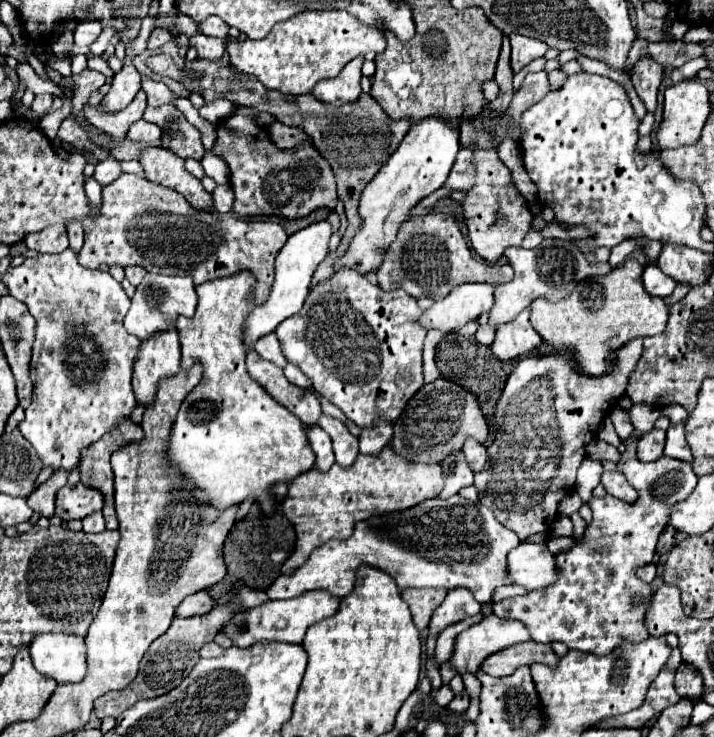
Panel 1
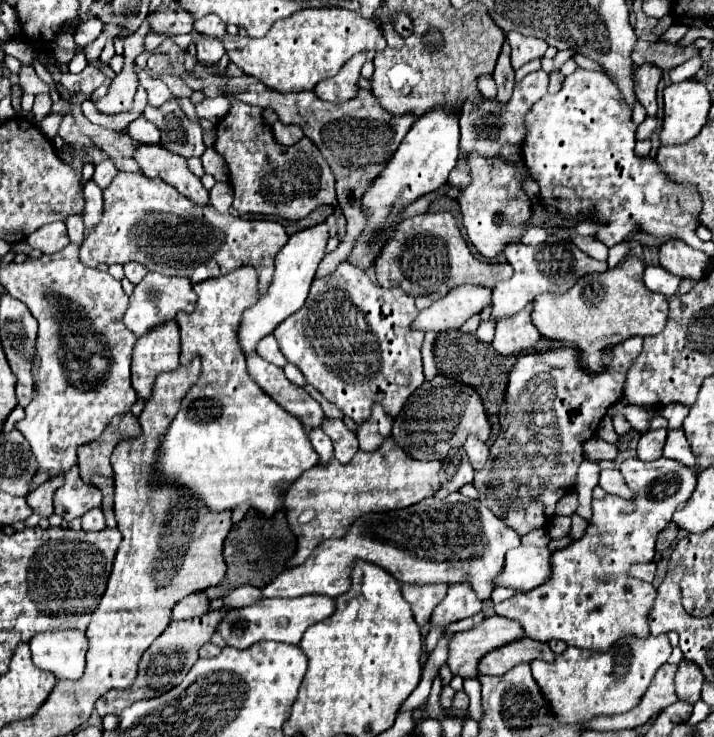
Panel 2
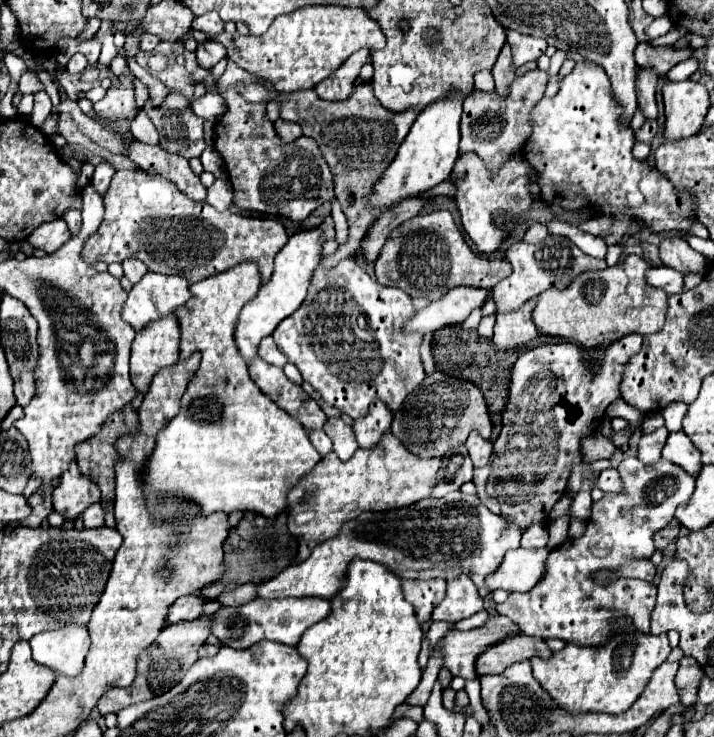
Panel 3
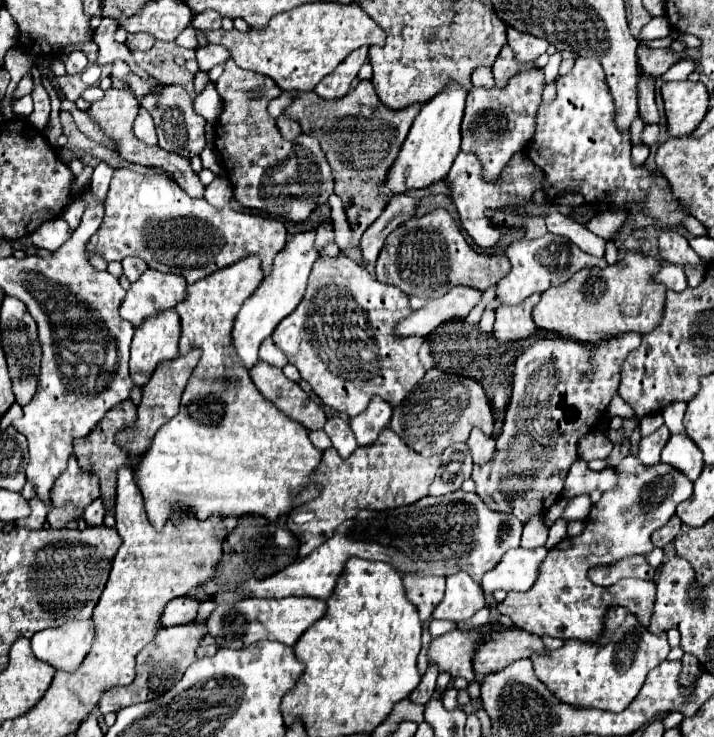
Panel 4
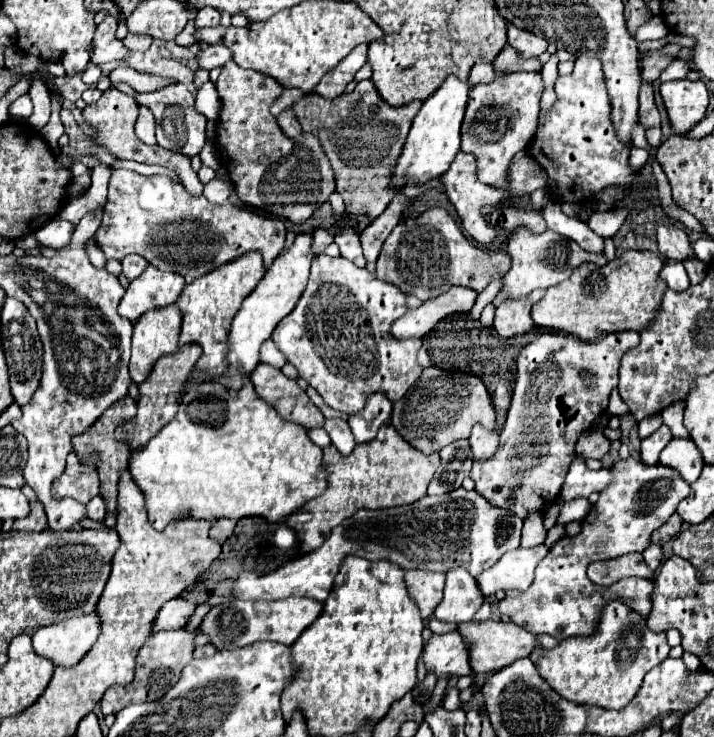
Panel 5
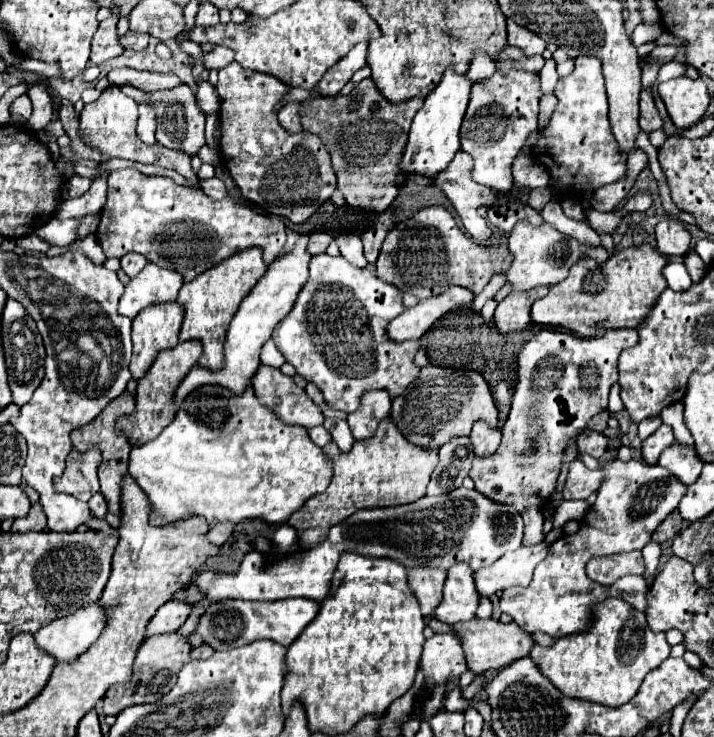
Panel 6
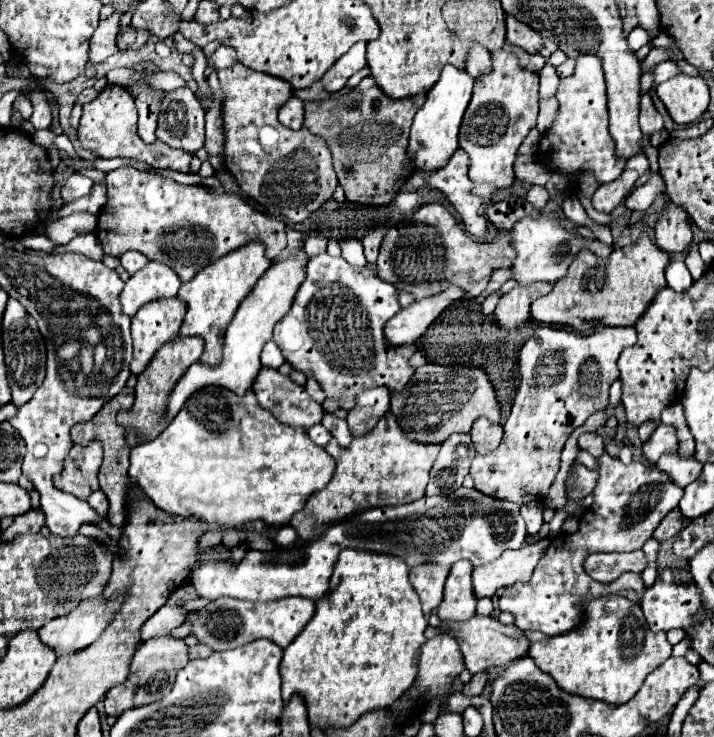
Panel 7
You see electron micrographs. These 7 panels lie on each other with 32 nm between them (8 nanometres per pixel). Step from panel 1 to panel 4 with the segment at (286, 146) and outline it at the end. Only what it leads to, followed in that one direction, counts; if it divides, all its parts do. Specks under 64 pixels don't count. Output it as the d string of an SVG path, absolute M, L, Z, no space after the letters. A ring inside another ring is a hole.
M280 116L280 118L276 120L276 126L278 126L278 130L280 130L280 134L282 134L284 140L294 140L294 138L302 132L300 126L298 126L298 122L288 120L286 116Z

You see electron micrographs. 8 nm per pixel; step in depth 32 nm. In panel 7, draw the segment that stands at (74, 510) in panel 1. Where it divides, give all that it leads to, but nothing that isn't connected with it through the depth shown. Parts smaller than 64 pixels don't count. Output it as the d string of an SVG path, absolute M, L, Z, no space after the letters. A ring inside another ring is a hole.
M90 442L86 448L72 446L64 470L54 476L54 486L60 492L72 494L80 500L88 500L88 496L98 490L98 468L102 464L102 444Z

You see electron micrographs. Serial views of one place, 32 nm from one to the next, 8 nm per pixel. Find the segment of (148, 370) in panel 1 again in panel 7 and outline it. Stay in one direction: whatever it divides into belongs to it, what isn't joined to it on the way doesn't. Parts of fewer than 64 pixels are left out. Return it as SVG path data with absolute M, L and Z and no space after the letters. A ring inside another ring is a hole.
M168 298L162 302L150 302L132 318L132 340L134 340L134 360L130 370L140 376L150 364L154 354L178 336L182 326L186 306L178 298Z

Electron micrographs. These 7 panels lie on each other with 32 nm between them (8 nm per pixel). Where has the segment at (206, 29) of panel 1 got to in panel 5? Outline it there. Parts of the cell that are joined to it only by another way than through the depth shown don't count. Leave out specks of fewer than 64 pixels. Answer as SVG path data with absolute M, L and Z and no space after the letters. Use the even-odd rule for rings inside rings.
M210 8L200 10L196 14L194 24L196 24L196 28L214 28L220 24L220 14L218 14L218 10L210 10Z

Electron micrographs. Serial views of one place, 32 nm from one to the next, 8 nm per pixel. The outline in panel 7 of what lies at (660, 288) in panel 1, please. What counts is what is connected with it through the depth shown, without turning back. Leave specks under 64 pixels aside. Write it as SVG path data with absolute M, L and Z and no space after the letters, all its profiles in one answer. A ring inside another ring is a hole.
M670 262L664 270L668 286L676 292L686 292L692 286L692 276L684 262Z

